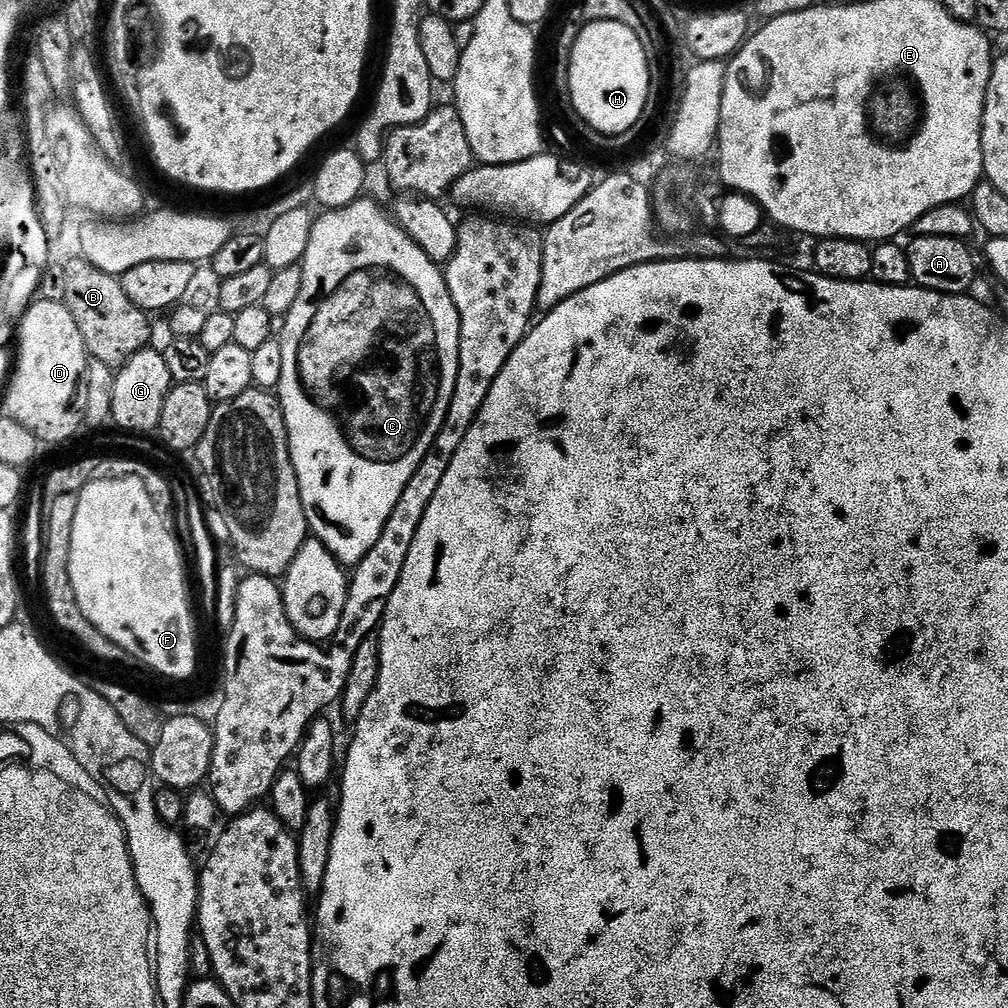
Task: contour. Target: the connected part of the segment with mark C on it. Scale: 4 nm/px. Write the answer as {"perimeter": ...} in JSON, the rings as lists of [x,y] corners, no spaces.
{"perimeter":[[[361,198],[353,202],[345,208],[333,208],[325,211],[324,216],[317,215],[312,225],[312,233],[310,234],[310,246],[306,246],[306,254],[302,261],[304,273],[302,274],[302,291],[298,293],[298,302],[294,302],[294,310],[290,310],[290,314],[283,317],[282,324],[284,329],[279,329],[278,339],[282,346],[282,378],[278,389],[278,399],[282,410],[284,411],[284,421],[286,422],[286,430],[288,431],[288,449],[290,450],[290,458],[292,465],[296,471],[298,478],[298,486],[300,487],[300,497],[302,498],[302,506],[306,514],[306,522],[310,529],[311,535],[326,546],[326,550],[330,550],[330,554],[342,566],[354,566],[358,562],[362,562],[362,558],[366,558],[366,554],[370,554],[370,550],[374,546],[374,542],[378,542],[378,538],[382,534],[382,530],[386,526],[386,522],[390,518],[390,514],[394,510],[394,506],[402,498],[402,490],[406,490],[406,486],[410,482],[410,478],[418,470],[418,466],[422,462],[422,458],[429,450],[429,446],[436,441],[436,433],[444,427],[444,416],[448,412],[448,407],[452,401],[454,394],[454,386],[458,378],[458,366],[460,365],[460,315],[454,306],[454,302],[448,293],[448,287],[444,281],[444,274],[441,265],[435,264],[430,257],[413,242],[402,229],[396,225],[395,219],[390,218],[387,211],[384,212],[372,200]]]}

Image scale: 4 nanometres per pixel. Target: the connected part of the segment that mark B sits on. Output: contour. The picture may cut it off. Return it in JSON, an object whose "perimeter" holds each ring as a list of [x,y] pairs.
{"perimeter":[[[74,256],[65,261],[66,296],[64,303],[81,331],[90,358],[118,370],[134,354],[151,343],[152,326],[147,313],[134,306],[122,290],[119,279],[98,270],[89,260]]]}

